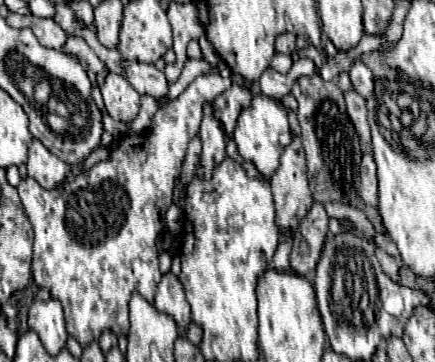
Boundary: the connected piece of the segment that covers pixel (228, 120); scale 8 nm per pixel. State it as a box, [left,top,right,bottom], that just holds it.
[214,84,252,132]

